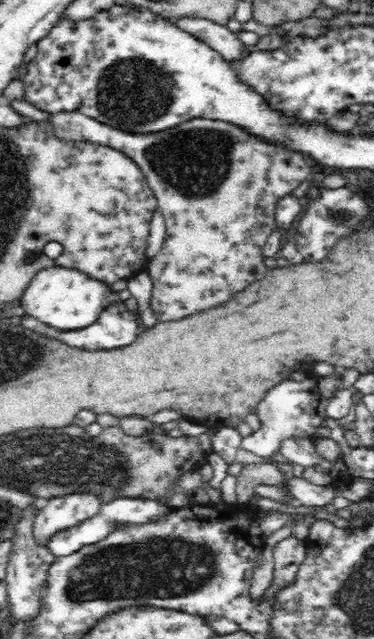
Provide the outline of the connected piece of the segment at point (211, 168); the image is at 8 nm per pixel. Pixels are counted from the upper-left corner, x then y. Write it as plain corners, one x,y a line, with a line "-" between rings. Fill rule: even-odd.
78,111
50,114
48,120
58,138
66,142
82,140
111,146
136,161
146,176
157,198
157,208
165,219
166,228
162,249
158,256
147,262
145,271
153,284
148,303
159,322
180,320
200,310
218,306
232,298
232,294
267,275
269,269
264,266
262,248
274,230
276,202
309,178
310,166
301,153
268,143
231,122
211,118
190,118
162,132
144,134
108,126

